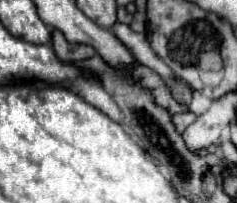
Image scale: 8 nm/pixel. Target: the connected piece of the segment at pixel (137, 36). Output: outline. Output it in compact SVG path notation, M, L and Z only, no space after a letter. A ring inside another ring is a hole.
M115 23L111 31L117 35L117 39L121 39L131 49L131 53L135 55L135 59L139 63L155 69L167 81L175 79L175 73L171 73L171 67L159 55L155 55L155 51L151 49L145 33L135 33L135 31L131 31L129 25L123 25L123 23Z

